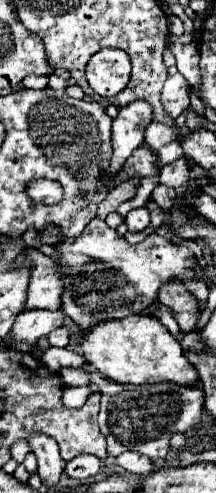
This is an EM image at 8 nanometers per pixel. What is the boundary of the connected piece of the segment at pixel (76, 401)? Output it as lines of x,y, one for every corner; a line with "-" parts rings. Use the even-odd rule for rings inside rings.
88,386
65,388
62,393
62,402
69,409
78,409
84,405
92,394

